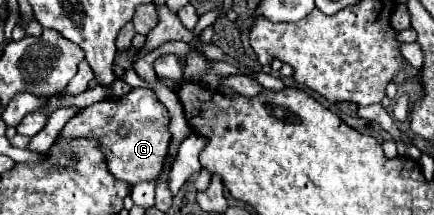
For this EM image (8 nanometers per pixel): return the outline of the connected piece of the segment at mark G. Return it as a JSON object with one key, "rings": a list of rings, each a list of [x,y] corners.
{"rings":[[[134,89],[132,93],[116,101],[100,101],[80,111],[80,115],[72,117],[66,123],[66,127],[60,133],[60,139],[90,137],[100,141],[110,173],[120,181],[136,185],[142,181],[156,179],[160,175],[162,161],[172,141],[168,123],[168,111],[158,101],[156,93],[150,89]]]}

